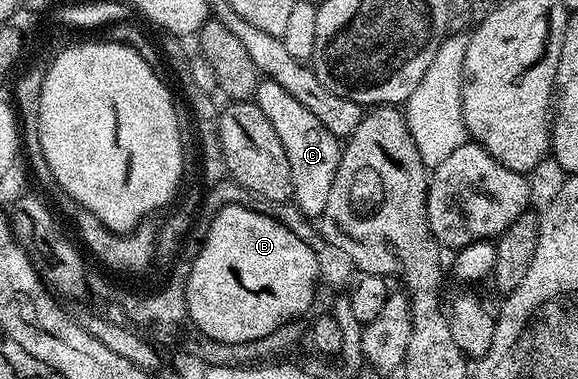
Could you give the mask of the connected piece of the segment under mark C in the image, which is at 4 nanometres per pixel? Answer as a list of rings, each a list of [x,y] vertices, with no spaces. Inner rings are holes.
[[[264,78],[256,87],[254,102],[262,114],[266,114],[270,126],[282,138],[282,147],[286,150],[286,158],[290,158],[290,178],[292,179],[291,203],[298,211],[309,218],[320,218],[326,210],[329,200],[330,186],[334,183],[335,172],[338,170],[342,144],[302,102],[298,102],[278,86],[278,82]]]

